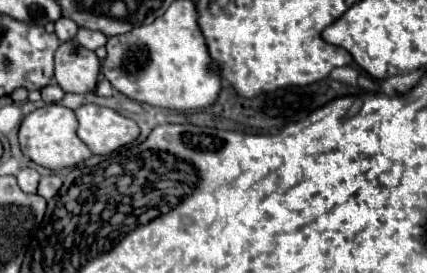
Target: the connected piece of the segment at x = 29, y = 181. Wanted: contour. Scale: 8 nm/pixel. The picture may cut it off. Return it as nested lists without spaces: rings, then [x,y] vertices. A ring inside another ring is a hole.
[[[23,167],[23,169],[17,173],[19,187],[21,187],[25,193],[37,193],[39,179],[41,179],[41,175],[39,175],[35,169],[31,169],[31,167]]]

